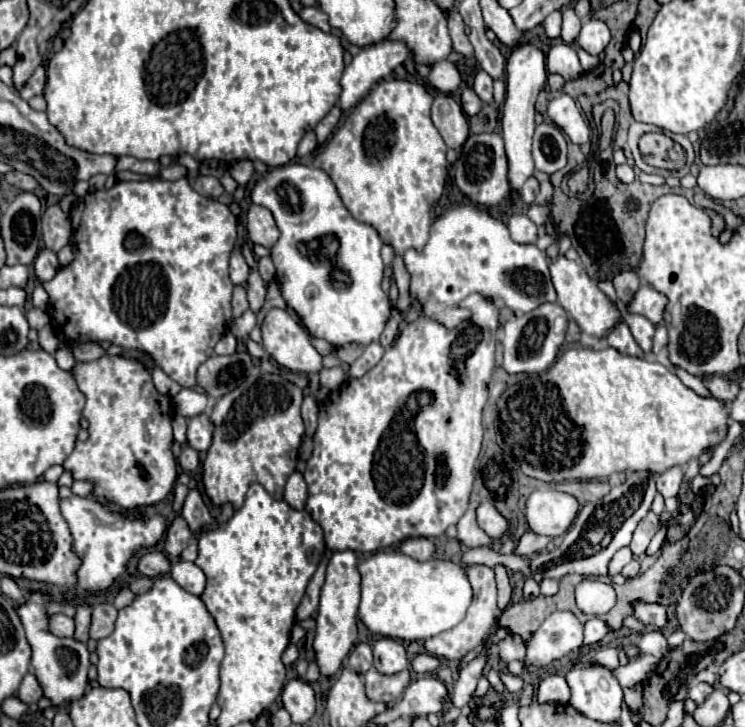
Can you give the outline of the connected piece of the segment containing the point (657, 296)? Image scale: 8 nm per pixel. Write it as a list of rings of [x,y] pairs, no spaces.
[[[642,285],[626,309],[628,309],[628,313],[638,313],[638,315],[646,317],[648,321],[652,321],[654,325],[660,325],[660,323],[664,323],[664,305],[666,303],[668,303],[668,299],[662,293],[658,293],[650,285]]]

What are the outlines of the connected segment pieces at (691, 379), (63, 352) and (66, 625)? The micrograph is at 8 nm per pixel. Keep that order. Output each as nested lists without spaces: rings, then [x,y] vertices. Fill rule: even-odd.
[[[668,363],[668,367],[682,379],[682,383],[686,385],[686,387],[690,387],[690,389],[694,389],[698,395],[704,395],[704,397],[708,397],[710,393],[708,393],[708,389],[704,389],[704,383],[698,379],[698,377],[694,377],[694,375],[690,375],[688,371],[684,371],[684,369],[680,369],[680,367],[676,367],[676,365],[672,365],[672,363]]]
[[[60,349],[60,351],[56,351],[56,361],[58,361],[58,365],[60,365],[62,369],[66,369],[66,371],[70,371],[72,365],[76,363],[76,359],[72,357],[72,353],[70,353],[68,349]]]
[[[64,613],[52,615],[48,619],[48,629],[50,633],[54,633],[56,637],[72,637],[74,635],[74,619],[66,617]]]

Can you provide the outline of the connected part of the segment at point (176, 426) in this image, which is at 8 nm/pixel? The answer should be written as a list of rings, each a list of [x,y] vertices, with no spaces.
[[[174,417],[172,429],[174,429],[174,439],[178,443],[186,443],[186,425],[188,425],[186,417]]]

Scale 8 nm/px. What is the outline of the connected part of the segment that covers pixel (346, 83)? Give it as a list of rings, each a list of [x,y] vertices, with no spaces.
[[[384,41],[372,47],[364,47],[352,63],[344,69],[342,75],[342,93],[340,93],[340,109],[352,109],[368,91],[370,85],[388,77],[394,67],[402,65],[410,57],[410,51],[402,41]]]

